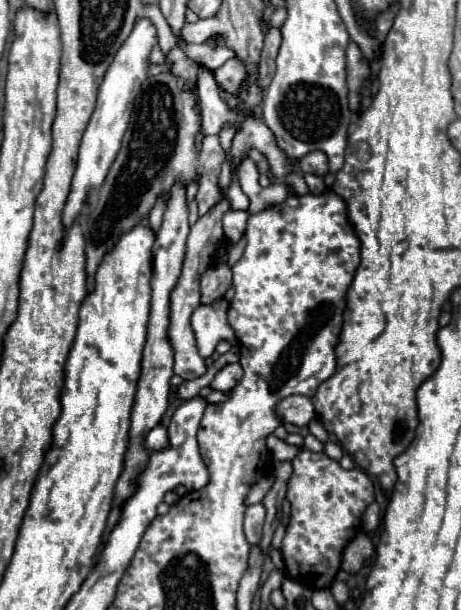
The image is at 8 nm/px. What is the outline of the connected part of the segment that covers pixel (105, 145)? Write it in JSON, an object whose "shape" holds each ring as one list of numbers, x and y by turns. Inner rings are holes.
{"shape":[[142,18,136,22,132,34,126,38,126,42,120,46,120,50,116,52,110,68,104,74,104,80,98,88,98,104,96,110,86,126,86,132,82,136,80,142,80,154,78,154,78,166,76,166,76,174,72,180,72,190,64,208,64,224,70,226,76,216,82,214,82,210,86,208,86,200,90,198,92,188,100,186,120,150,122,144,122,136,126,132,132,108,134,108,134,100,142,88,142,82,148,76,148,68,150,68,150,52,152,48,158,44,158,36,156,36,156,26,148,20]]}

